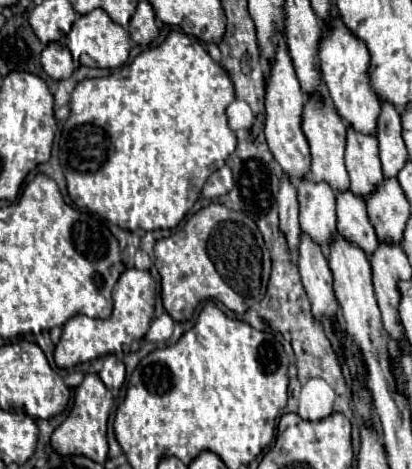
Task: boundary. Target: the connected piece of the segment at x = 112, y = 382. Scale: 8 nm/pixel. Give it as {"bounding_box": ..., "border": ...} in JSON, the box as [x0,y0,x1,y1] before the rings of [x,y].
{"bounding_box":[98,355,124,389],"border":[[[108,355],[104,357],[104,367],[98,375],[108,389],[120,389],[124,383],[124,373],[124,363],[118,361],[114,355]]]}

